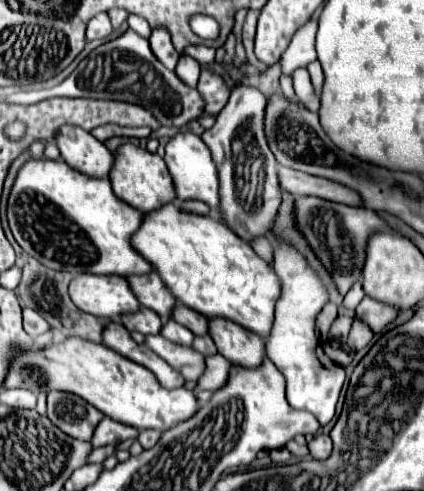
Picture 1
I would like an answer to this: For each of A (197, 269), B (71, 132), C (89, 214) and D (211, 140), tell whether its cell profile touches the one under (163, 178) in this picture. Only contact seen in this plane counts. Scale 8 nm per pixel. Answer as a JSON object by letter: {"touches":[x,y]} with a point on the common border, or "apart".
{"A":{"touches":[158,208]},"B":{"touches":[111,165]},"C":{"touches":[121,199]},"D":"apart"}

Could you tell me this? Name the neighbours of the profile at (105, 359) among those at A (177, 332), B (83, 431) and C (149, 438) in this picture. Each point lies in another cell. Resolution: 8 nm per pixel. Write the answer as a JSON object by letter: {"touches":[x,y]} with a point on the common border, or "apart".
{"A":"apart","B":{"touches":[80,397]},"C":{"touches":[151,428]}}

